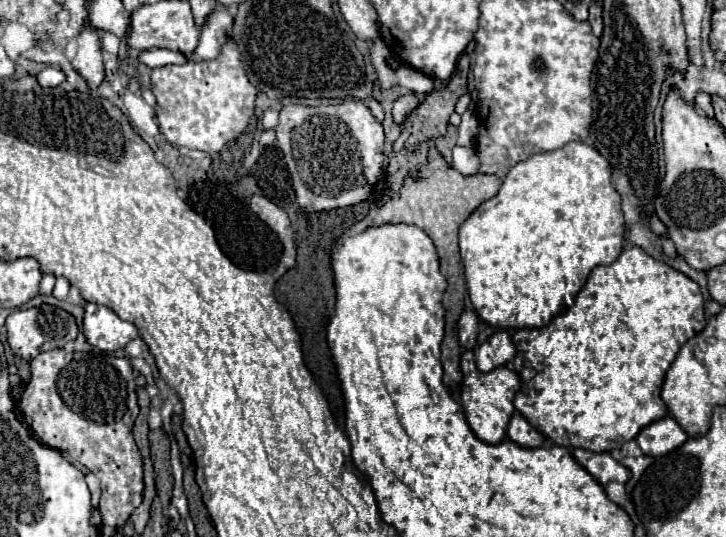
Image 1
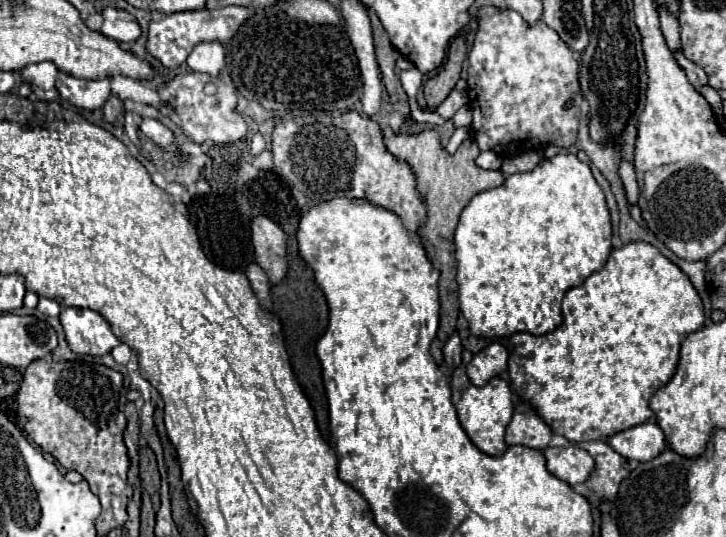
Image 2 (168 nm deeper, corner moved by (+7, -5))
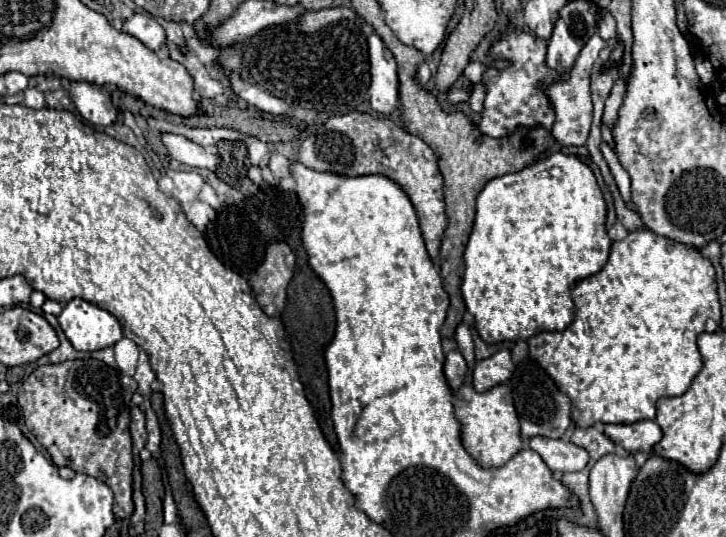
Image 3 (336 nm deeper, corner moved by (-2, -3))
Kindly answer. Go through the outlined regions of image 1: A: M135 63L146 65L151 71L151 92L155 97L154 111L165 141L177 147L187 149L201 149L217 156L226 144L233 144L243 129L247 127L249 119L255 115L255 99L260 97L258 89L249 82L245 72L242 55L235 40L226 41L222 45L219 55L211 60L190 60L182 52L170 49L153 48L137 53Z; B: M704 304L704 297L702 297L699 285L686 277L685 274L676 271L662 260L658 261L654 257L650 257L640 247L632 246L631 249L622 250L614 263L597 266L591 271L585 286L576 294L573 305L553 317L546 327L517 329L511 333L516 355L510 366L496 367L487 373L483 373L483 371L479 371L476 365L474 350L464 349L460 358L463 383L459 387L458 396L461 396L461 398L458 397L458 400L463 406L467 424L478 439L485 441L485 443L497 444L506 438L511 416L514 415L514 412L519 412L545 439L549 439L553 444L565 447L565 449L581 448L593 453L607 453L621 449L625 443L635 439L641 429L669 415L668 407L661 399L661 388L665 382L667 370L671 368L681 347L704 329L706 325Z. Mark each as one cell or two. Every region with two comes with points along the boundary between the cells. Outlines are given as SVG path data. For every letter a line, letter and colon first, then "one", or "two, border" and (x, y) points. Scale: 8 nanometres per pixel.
A: two, border (189, 59), (182, 63), (168, 63), (152, 69)
B: two, border (509, 366), (516, 373), (520, 381), (519, 388), (514, 394), (512, 401), (516, 411)

